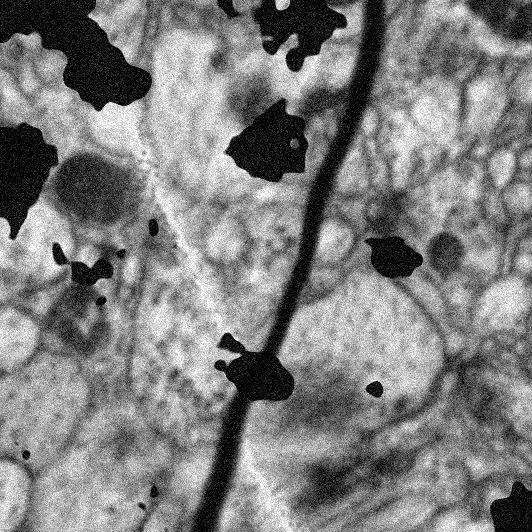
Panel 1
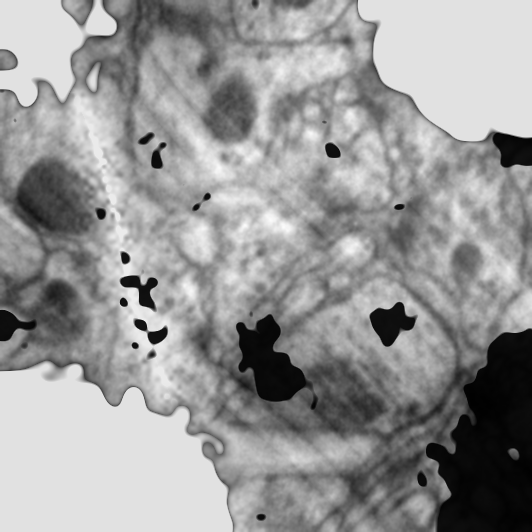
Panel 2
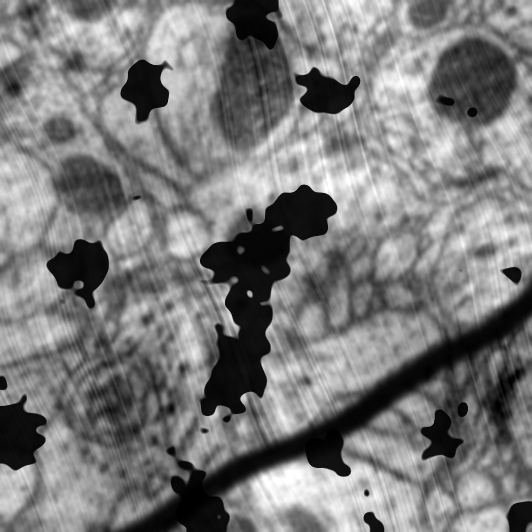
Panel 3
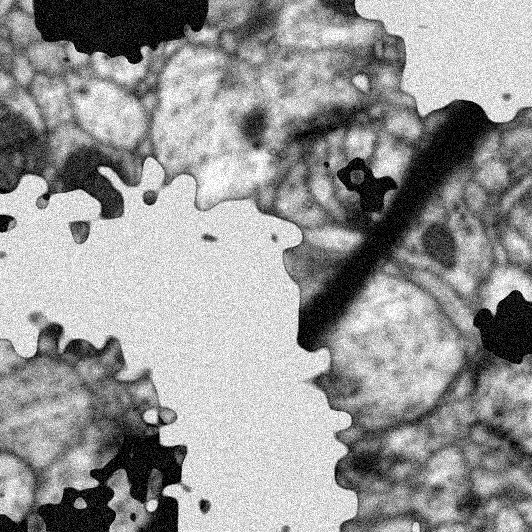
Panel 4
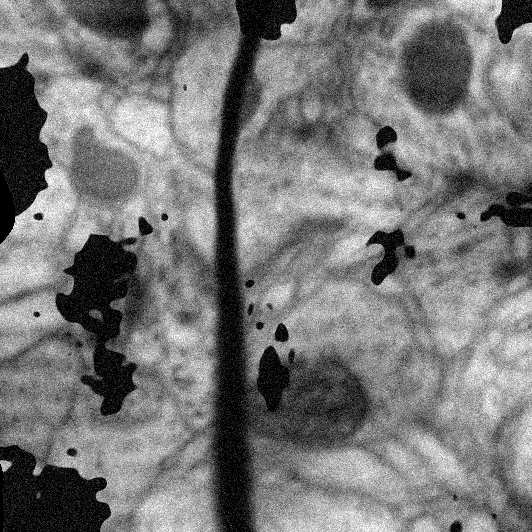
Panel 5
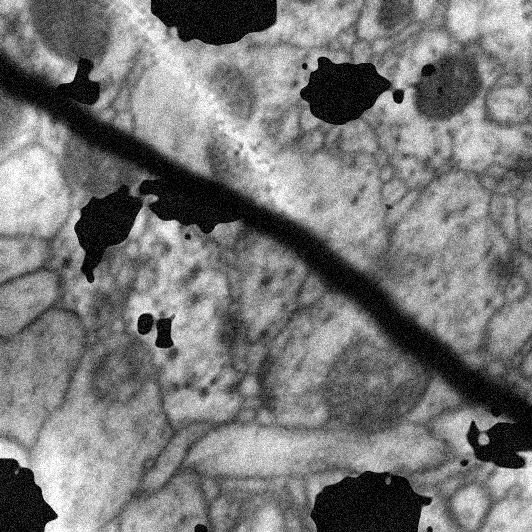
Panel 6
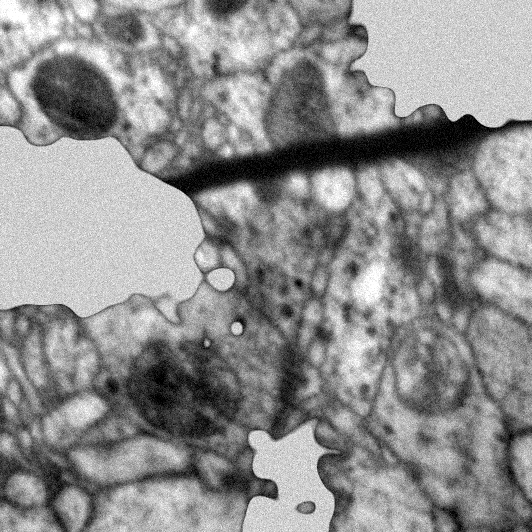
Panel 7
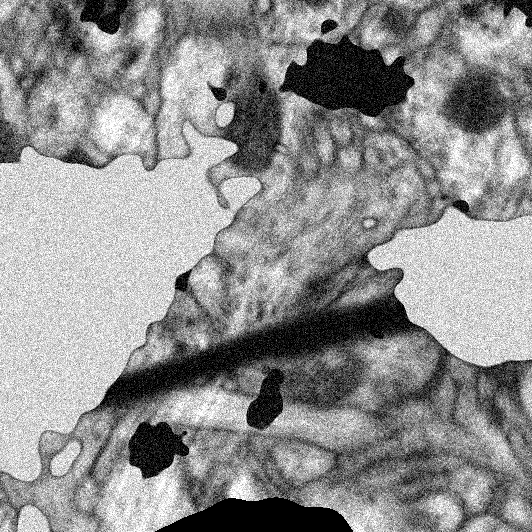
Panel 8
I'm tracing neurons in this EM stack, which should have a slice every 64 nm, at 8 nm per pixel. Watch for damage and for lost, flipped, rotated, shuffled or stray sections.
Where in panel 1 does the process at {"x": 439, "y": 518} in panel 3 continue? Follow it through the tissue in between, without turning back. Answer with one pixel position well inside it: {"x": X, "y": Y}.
{"x": 406, "y": 517}

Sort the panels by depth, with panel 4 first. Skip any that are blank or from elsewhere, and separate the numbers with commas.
4, 1, 2, 8, 6, 5, 7, 3

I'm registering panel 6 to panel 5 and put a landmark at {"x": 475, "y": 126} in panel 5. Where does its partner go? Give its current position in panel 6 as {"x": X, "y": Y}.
{"x": 466, "y": 128}

